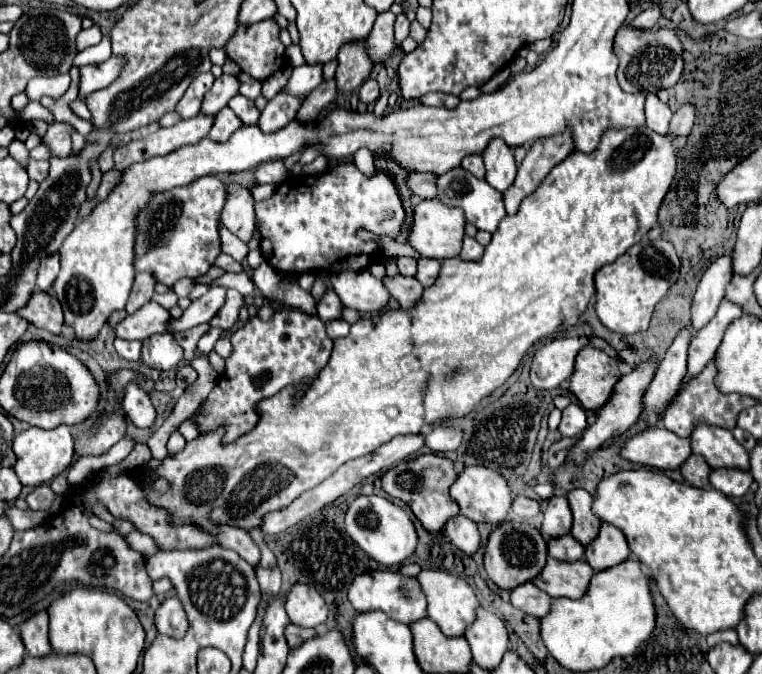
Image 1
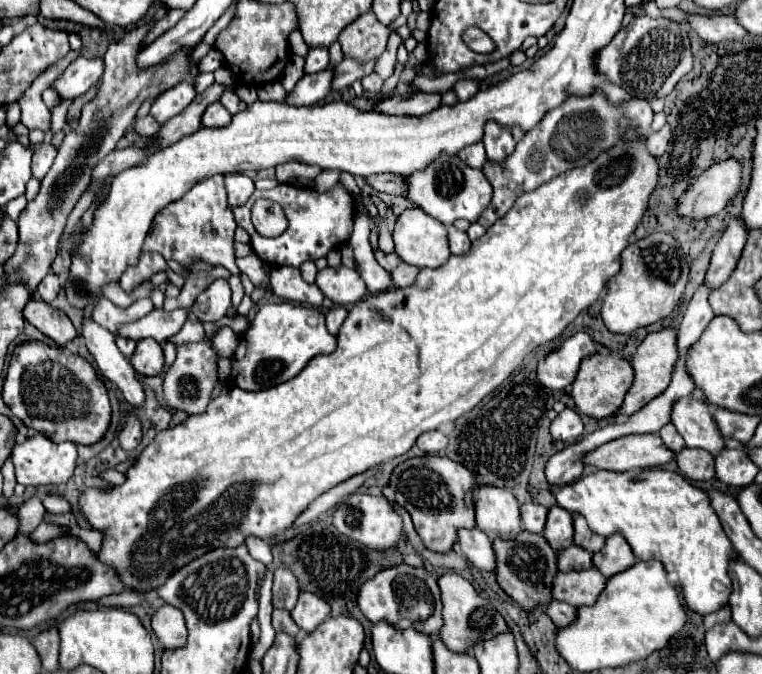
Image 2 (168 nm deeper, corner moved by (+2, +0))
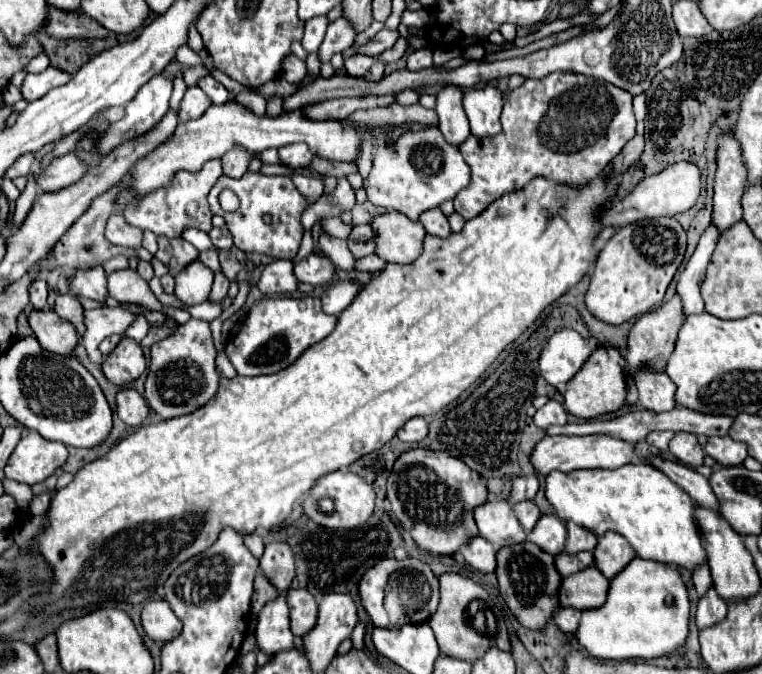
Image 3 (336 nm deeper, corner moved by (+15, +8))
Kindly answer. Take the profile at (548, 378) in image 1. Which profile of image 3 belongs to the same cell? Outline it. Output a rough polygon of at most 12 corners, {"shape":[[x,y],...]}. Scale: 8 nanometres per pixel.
{"shape":[[573,329],[549,337],[539,371],[563,387],[591,355]]}

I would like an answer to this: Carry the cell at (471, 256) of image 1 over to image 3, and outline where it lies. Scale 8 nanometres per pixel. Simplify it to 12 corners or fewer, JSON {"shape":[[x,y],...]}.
{"shape":[[441,209],[425,211],[419,219],[429,235],[449,237],[451,227]]}

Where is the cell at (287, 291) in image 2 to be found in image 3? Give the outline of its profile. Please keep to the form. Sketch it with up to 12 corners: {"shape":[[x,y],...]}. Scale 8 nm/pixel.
{"shape":[[291,261],[269,263],[257,281],[267,297],[297,291]]}

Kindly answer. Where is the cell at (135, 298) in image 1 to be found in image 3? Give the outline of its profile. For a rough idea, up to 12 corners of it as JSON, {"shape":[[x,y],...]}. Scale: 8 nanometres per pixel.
{"shape":[[113,213],[107,221],[105,237],[113,245],[137,249],[143,231],[125,223]]}

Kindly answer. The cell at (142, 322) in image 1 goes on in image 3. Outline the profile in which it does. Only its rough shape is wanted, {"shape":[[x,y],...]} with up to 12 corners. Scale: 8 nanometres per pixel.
{"shape":[[103,267],[77,271],[71,291],[107,303],[107,277]]}

